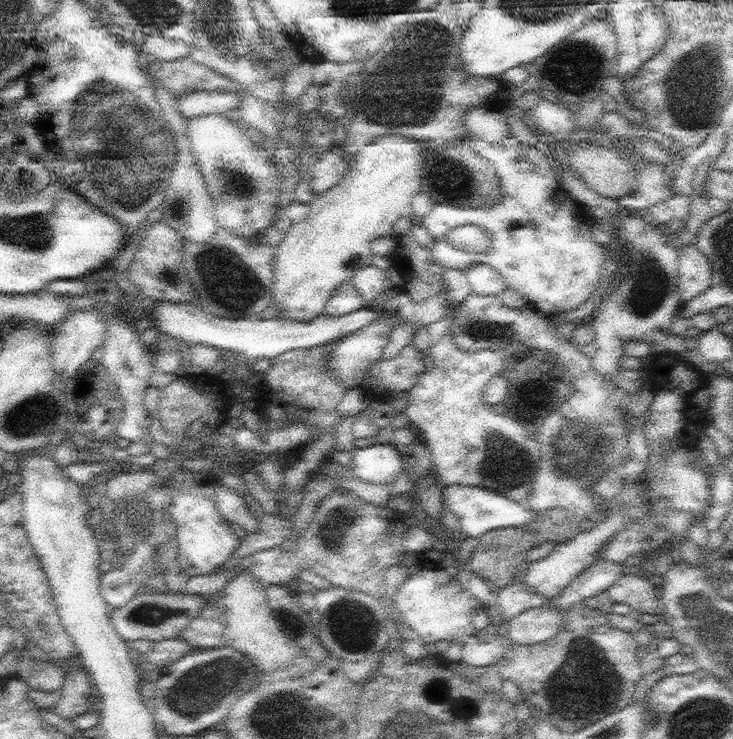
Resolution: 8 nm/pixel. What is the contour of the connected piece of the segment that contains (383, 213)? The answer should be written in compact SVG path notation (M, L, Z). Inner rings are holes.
M383 136L377 142L365 146L359 154L355 164L343 176L343 182L335 184L323 196L317 196L309 204L309 216L301 224L293 224L281 244L277 246L275 256L275 286L273 286L273 302L281 304L283 318L307 322L317 318L325 302L339 290L339 286L353 278L353 274L361 268L367 268L373 260L371 242L375 238L393 236L393 224L397 218L409 218L413 214L411 200L421 192L421 150L425 144L413 142L403 136Z

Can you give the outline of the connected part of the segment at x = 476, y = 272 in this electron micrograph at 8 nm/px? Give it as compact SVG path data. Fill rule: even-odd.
M471 264L463 270L463 274L467 276L473 296L499 296L507 288L505 278L489 264Z

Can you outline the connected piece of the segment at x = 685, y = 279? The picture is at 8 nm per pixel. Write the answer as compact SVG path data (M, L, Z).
M687 246L679 254L679 294L683 304L703 294L711 286L711 264L695 246Z

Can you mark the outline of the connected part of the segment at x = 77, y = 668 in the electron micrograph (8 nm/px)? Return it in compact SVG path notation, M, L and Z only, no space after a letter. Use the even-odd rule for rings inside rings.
M79 654L59 662L63 666L63 670L67 672L65 674L65 684L59 692L61 700L55 706L61 720L73 720L73 718L85 714L87 704L91 700L91 692L95 690L91 674L87 672L87 668L77 664L77 660L81 660Z

